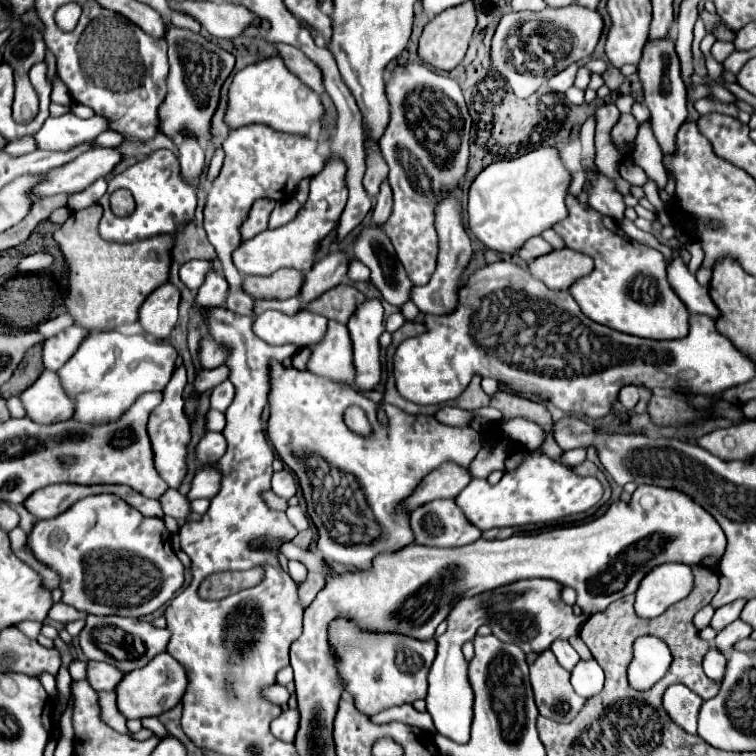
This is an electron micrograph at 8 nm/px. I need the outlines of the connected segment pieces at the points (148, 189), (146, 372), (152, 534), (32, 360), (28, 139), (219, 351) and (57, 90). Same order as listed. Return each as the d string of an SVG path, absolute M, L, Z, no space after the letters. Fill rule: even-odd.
M157 150L147 160L137 162L135 166L127 168L121 174L115 174L109 180L109 188L99 202L105 210L101 224L99 224L101 236L111 242L127 244L127 242L145 240L145 238L151 238L157 234L173 234L173 232L177 232L177 228L183 228L195 214L197 196L195 196L195 190L181 180L177 156L169 150ZM119 188L131 190L131 194L135 196L135 202L137 202L135 212L127 218L115 216L109 208L109 196Z
M91 332L79 350L73 354L73 358L59 370L59 376L63 380L63 386L67 388L67 394L77 402L75 416L77 420L83 420L87 424L105 424L117 420L141 394L163 390L167 382L171 380L171 374L175 370L177 350L167 342L151 342L145 336L125 336L119 332Z
M113 494L87 496L57 518L39 520L29 534L29 546L43 564L61 574L63 602L95 616L113 614L125 618L143 618L175 598L177 590L185 582L185 568L171 548L171 532L165 528L163 520L145 518L141 512Z
M37 344L25 354L23 362L19 364L19 368L11 376L11 380L1 386L1 396L5 396L5 398L19 396L25 388L29 388L41 376L43 370L45 368L43 368L43 360L41 360L41 344Z
M23 136L23 138L10 142L5 146L5 152L11 154L11 156L23 156L23 154L29 154L29 152L35 152L35 136Z
M211 336L203 338L201 342L201 352L199 352L199 360L201 360L201 366L207 370L207 368L217 368L221 364L225 364L227 360L227 348L223 348L223 344L215 344L215 340L211 340Z
M55 74L55 78L53 78L53 92L51 92L51 100L53 100L53 102L57 102L57 104L65 104L65 106L73 104L71 94L67 92L67 86L63 84L63 80L59 80L59 76L57 76L57 74Z

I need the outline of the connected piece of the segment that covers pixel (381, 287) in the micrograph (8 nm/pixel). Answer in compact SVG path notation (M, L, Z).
M369 228L363 236L359 236L353 244L353 256L367 264L371 270L369 280L385 302L401 308L411 300L413 282L399 264L391 242L381 228Z

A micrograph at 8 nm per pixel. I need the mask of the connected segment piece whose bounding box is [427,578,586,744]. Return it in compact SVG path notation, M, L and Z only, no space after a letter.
M531 578L519 580L473 598L461 598L447 618L447 632L437 638L437 656L429 672L429 692L427 692L427 712L431 714L435 728L441 736L467 744L469 728L473 720L473 690L467 678L467 666L461 664L461 646L473 640L481 624L489 624L499 640L517 644L525 654L543 654L559 638L578 635L584 617L575 616L573 608L561 600L563 584L555 580Z

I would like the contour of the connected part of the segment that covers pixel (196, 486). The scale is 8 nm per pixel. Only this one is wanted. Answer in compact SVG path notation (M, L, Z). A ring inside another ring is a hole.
M205 464L197 472L197 476L193 480L193 486L191 486L191 492L187 494L187 498L189 500L195 500L195 498L211 500L219 492L219 488L221 488L221 472L215 466ZM211 490L213 490L213 496L211 496Z

